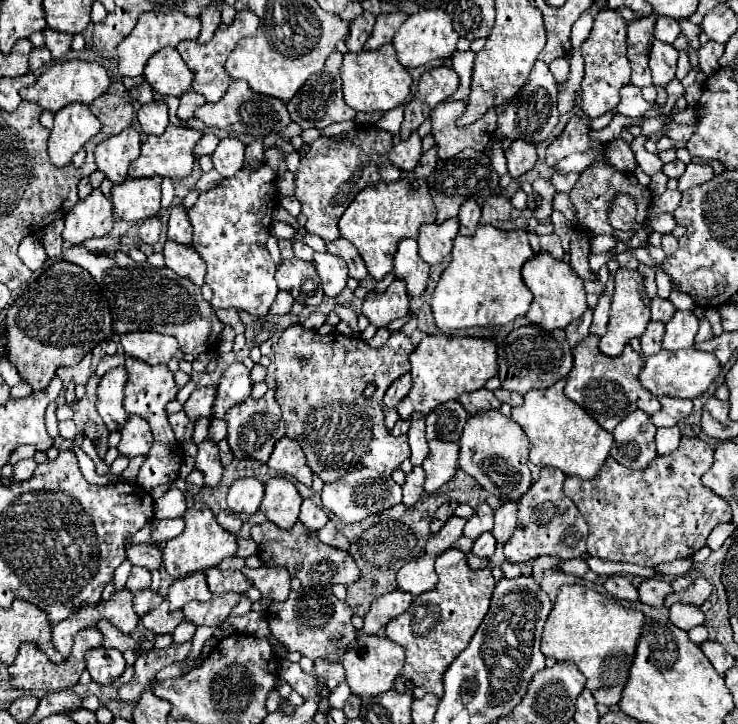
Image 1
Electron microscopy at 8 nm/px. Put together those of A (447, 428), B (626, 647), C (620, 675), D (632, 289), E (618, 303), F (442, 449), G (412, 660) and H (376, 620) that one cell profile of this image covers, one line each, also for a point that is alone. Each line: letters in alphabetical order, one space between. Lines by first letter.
A
B C
D E
F
G
H

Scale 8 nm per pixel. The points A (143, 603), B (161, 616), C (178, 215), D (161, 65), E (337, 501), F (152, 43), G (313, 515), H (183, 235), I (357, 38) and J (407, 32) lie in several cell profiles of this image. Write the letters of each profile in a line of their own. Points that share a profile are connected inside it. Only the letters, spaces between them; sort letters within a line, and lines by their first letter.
A
B
C H
D
E
F
G
I
J

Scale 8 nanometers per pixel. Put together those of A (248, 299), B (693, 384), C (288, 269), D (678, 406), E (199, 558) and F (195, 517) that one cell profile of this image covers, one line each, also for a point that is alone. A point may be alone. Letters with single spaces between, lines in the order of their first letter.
A
B
C
D
E F

